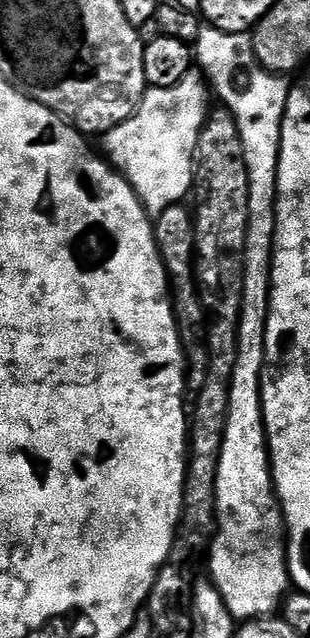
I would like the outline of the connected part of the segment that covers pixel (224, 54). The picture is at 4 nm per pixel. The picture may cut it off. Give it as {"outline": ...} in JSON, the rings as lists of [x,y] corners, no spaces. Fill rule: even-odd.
{"outline":[[[210,25],[200,26],[193,44],[193,55],[203,62],[203,71],[215,91],[224,99],[226,110],[235,116],[241,133],[241,146],[245,153],[245,169],[249,173],[249,189],[253,193],[253,218],[247,223],[243,268],[245,289],[241,297],[241,321],[237,337],[237,357],[231,366],[231,392],[225,437],[221,445],[221,461],[217,469],[217,501],[215,518],[217,530],[209,552],[209,578],[221,593],[229,613],[237,621],[271,617],[282,608],[285,596],[292,586],[287,572],[287,525],[283,522],[283,509],[275,498],[275,482],[271,479],[271,457],[267,445],[267,430],[263,424],[261,377],[265,365],[265,329],[271,300],[271,254],[275,248],[275,186],[281,157],[281,125],[285,105],[289,101],[292,84],[282,75],[266,71],[255,56],[251,35],[246,31],[229,33]]]}

